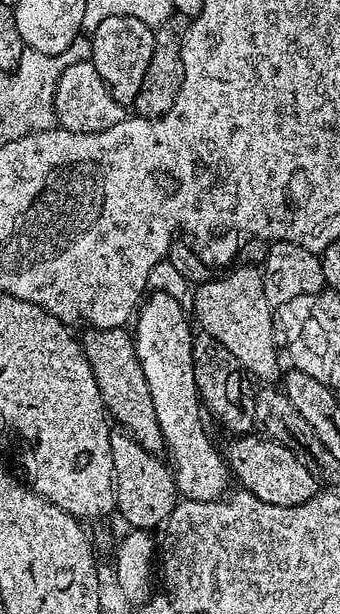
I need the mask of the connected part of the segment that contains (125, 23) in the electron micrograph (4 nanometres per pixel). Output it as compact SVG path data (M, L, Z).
M111 16L89 36L92 44L90 61L97 68L97 76L105 80L109 92L113 92L113 100L125 108L134 107L137 92L141 92L153 57L154 36L154 29L133 16Z

